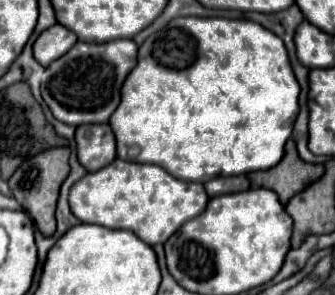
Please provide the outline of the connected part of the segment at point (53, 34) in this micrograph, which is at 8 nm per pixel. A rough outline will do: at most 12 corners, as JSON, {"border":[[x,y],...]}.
{"border":[[61,24],[41,32],[33,56],[41,66],[69,52],[75,32]]}

